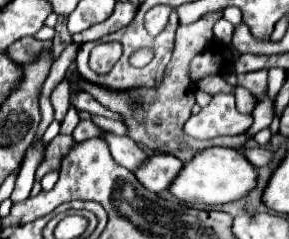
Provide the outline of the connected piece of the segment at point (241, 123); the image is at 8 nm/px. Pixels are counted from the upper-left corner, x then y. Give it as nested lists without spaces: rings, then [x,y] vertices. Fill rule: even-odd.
[[[215,94],[211,102],[201,108],[197,116],[185,122],[185,132],[199,140],[209,140],[217,136],[233,136],[247,132],[253,124],[251,114],[241,114],[235,106],[233,94]]]

